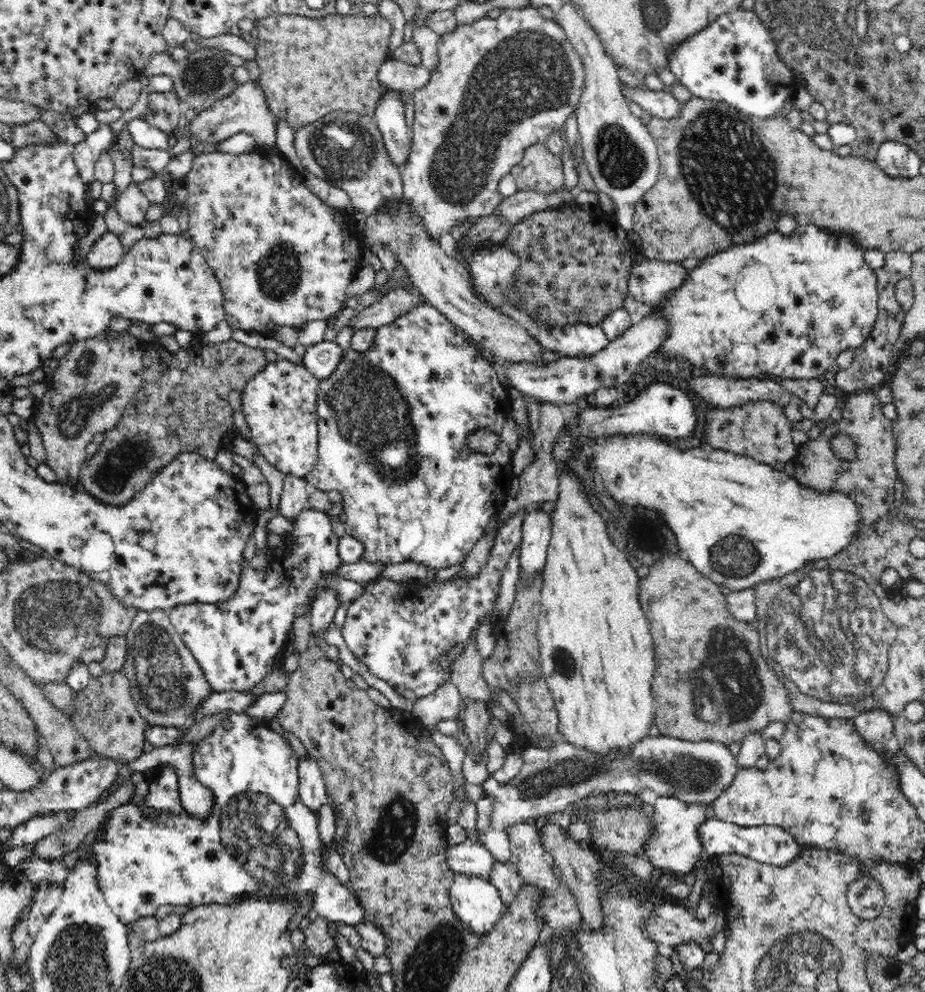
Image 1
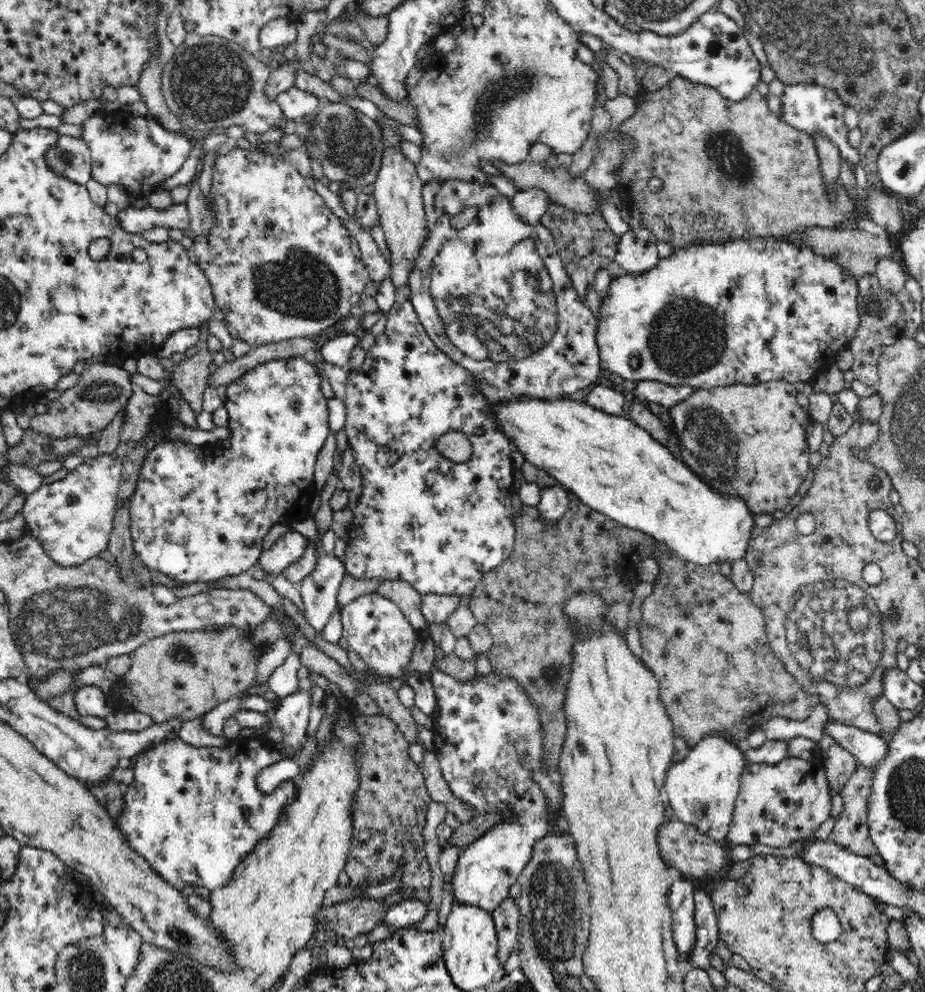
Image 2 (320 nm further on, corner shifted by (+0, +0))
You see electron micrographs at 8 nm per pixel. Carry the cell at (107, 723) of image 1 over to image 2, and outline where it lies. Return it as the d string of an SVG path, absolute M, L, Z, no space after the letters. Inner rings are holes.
M226 625L226 628L220 632L166 633L164 636L145 642L132 654L132 664L128 672L116 683L115 699L112 706L124 713L130 710L148 714L153 724L165 722L166 719L173 718L174 715L188 721L196 716L208 714L218 704L244 692L244 688L248 685L252 686L256 677L257 660L263 652L262 647L255 648L252 632L252 628L241 629L234 625Z

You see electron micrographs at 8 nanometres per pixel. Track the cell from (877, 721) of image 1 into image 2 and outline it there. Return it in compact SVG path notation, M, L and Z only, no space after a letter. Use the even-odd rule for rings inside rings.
M824 734L817 743L818 754L826 767L831 784L838 790L846 785L848 779L852 778L852 774L858 767L856 758L851 752L836 744L829 734Z

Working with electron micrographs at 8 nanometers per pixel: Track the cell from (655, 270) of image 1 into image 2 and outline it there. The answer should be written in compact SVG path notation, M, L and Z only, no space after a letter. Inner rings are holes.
M630 229L620 237L615 260L628 274L642 274L660 260L656 241L654 233L648 229Z

